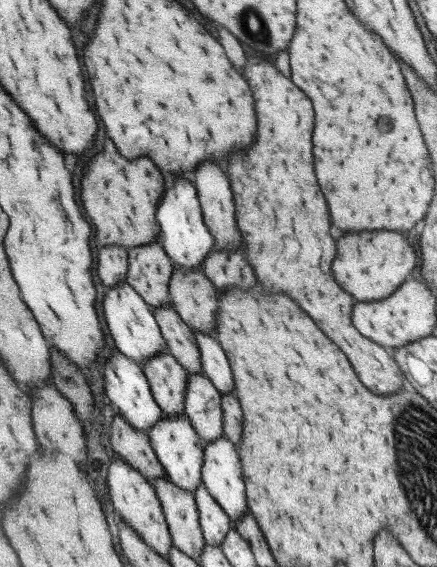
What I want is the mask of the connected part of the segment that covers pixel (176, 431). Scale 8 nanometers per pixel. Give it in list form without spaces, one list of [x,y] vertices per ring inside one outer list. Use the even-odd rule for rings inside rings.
[[[178,413],[173,417],[163,415],[163,418],[151,427],[148,435],[152,449],[167,473],[167,477],[178,487],[194,494],[197,487],[203,483],[201,471],[204,463],[204,448],[207,446],[207,442],[204,442],[192,427],[188,416],[185,413]]]

